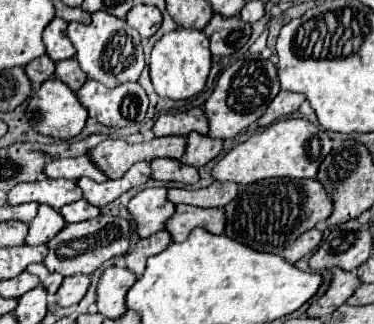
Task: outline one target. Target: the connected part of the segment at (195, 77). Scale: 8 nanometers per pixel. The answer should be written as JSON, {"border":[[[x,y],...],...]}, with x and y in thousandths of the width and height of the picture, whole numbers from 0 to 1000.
{"border":[[[465,90],[444,102],[406,151],[401,238],[417,287],[449,306],[503,306],[551,269],[567,170],[556,151],[556,114],[524,90]]]}

